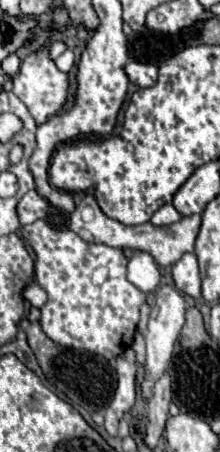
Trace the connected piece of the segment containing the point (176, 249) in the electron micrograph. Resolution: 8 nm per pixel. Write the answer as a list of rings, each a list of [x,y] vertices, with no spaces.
[[[86,195],[80,205],[76,205],[74,213],[70,215],[70,231],[74,231],[78,237],[82,237],[88,243],[94,245],[108,245],[108,247],[116,247],[116,249],[130,249],[130,251],[146,251],[154,257],[156,265],[160,267],[168,267],[174,265],[184,253],[194,251],[194,241],[200,229],[200,215],[190,215],[190,217],[182,217],[178,223],[166,225],[166,227],[156,227],[152,223],[142,223],[142,225],[124,225],[116,219],[106,217],[96,199],[92,195]]]

